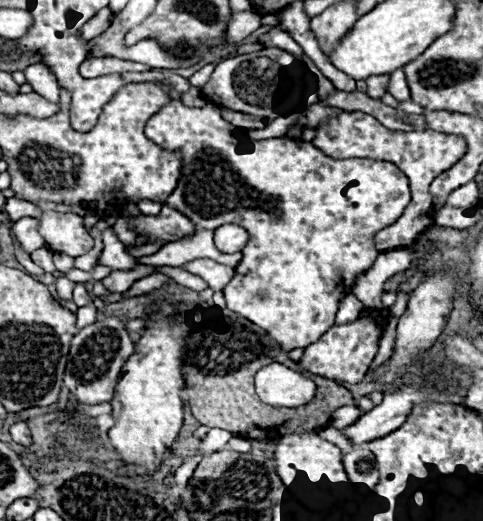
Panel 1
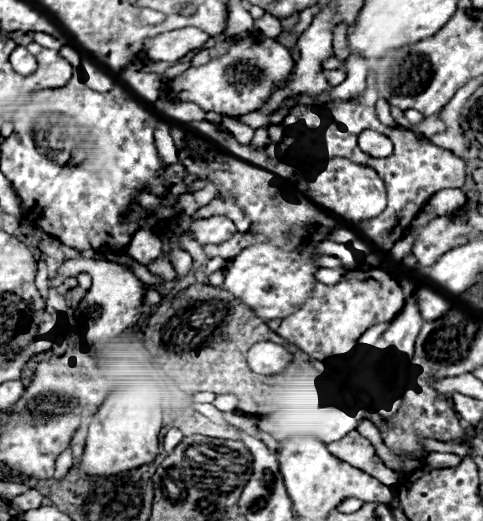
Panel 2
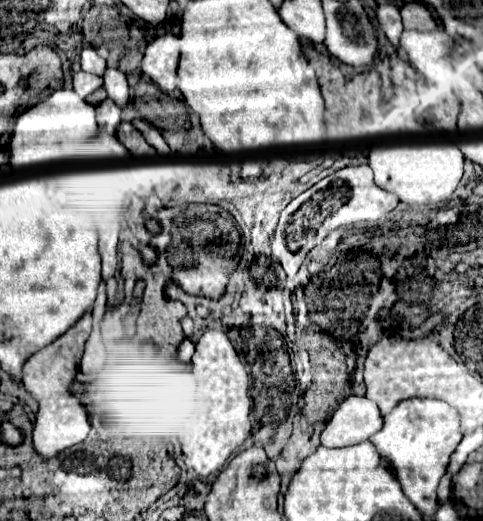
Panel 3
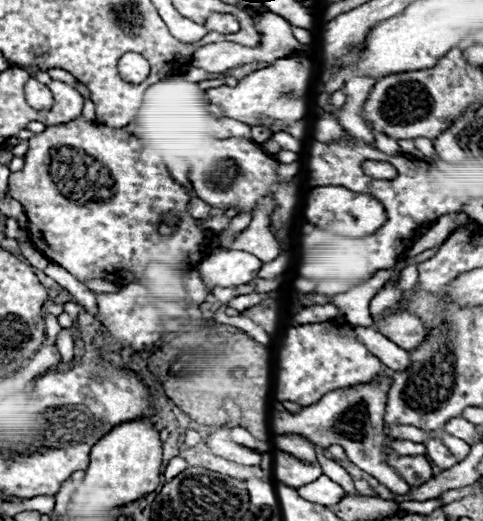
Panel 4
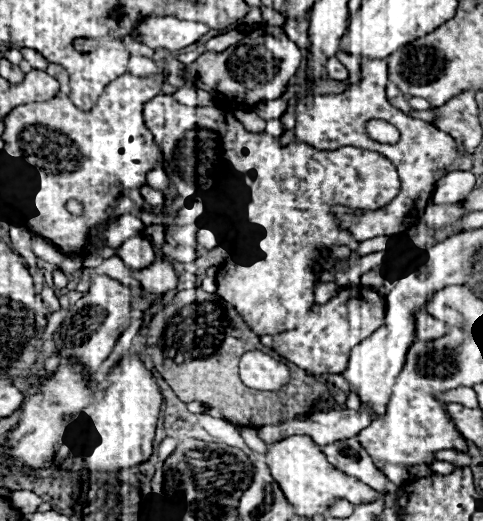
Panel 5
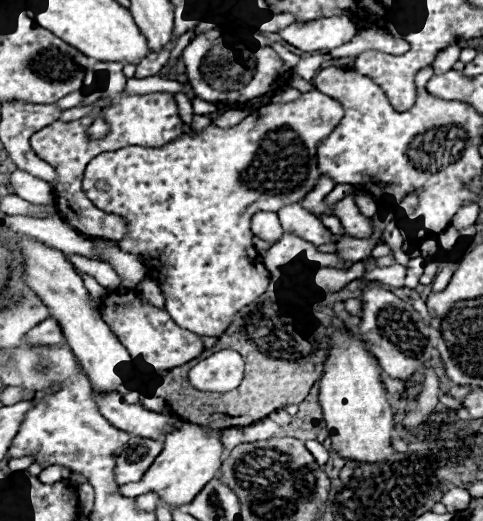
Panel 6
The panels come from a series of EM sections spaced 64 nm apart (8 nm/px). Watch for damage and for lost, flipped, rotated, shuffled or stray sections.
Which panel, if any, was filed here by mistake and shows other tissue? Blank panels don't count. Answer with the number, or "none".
3

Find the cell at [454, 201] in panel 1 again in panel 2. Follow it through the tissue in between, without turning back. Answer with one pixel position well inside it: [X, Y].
[447, 202]

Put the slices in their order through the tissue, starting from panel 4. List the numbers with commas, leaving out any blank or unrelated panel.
4, 2, 5, 6, 1

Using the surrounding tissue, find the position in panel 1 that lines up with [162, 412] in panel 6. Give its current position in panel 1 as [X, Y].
[338, 424]

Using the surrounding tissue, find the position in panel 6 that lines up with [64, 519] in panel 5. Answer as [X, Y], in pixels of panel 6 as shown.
[418, 519]

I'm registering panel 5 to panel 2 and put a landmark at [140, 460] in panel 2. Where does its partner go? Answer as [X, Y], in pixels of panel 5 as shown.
[137, 465]

